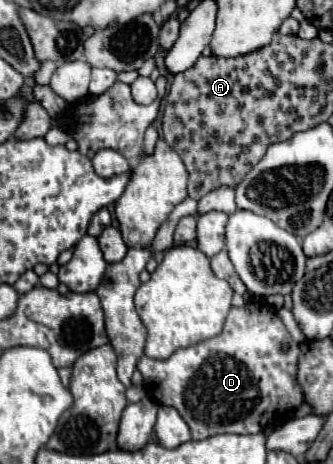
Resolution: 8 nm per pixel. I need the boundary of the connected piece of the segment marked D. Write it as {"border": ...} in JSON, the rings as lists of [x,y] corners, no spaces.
{"border":[[[247,303],[229,311],[225,327],[217,337],[177,349],[165,361],[141,357],[137,369],[145,379],[145,391],[161,405],[175,407],[189,423],[193,439],[207,439],[217,433],[259,433],[265,429],[265,419],[269,425],[275,417],[297,409],[305,401],[303,387],[297,383],[297,359],[299,345],[293,343],[277,311],[265,303]]]}

